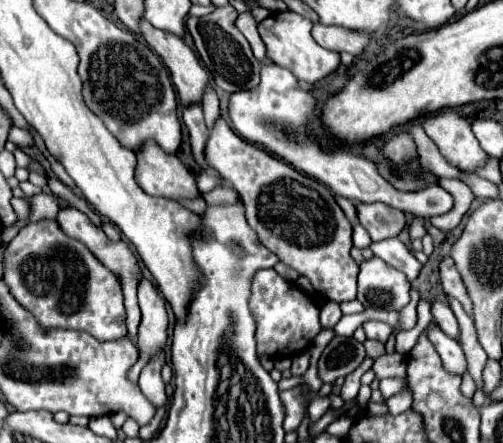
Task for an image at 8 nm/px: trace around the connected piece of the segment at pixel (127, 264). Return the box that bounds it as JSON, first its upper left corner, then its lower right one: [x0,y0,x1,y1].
[55,206,141,340]

